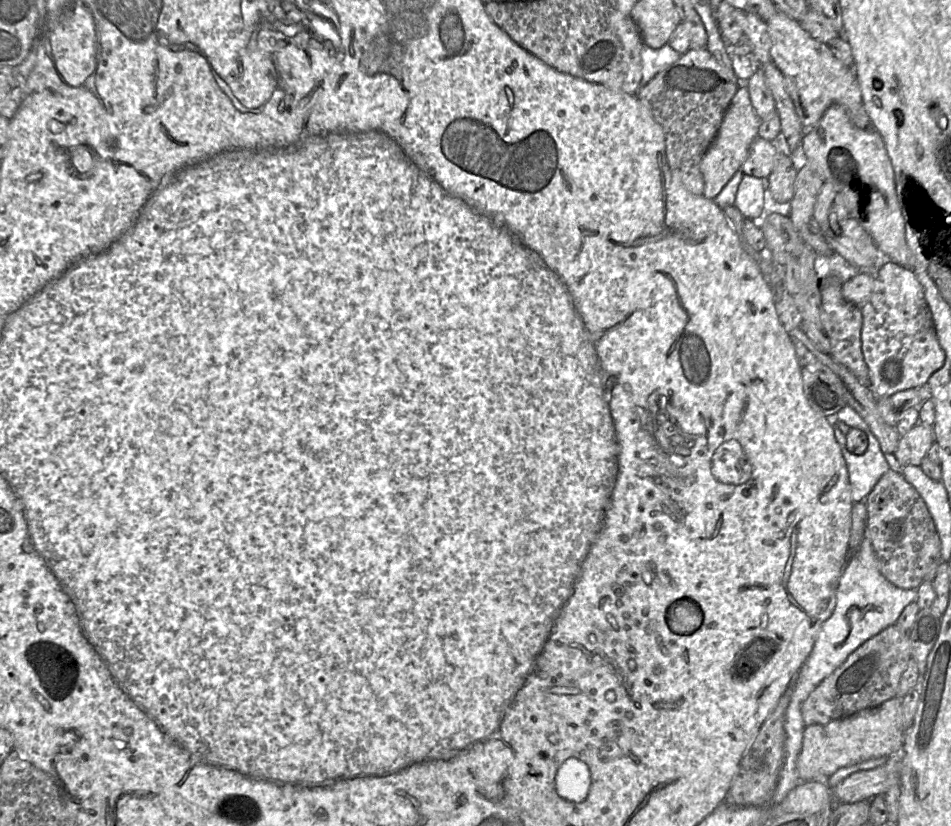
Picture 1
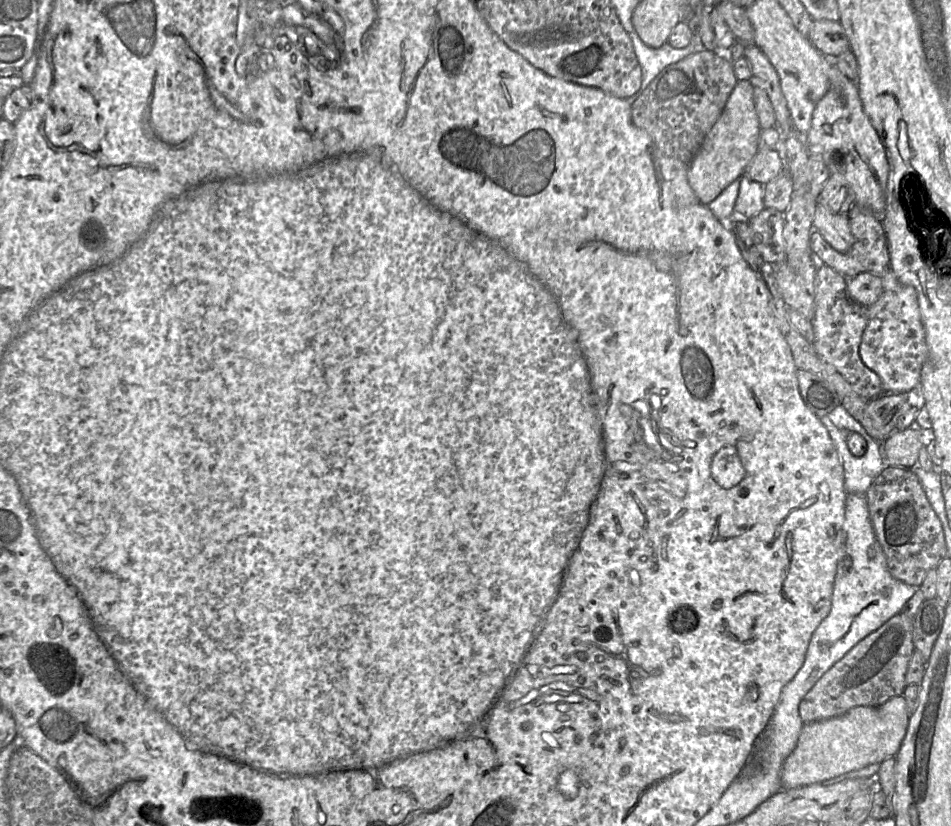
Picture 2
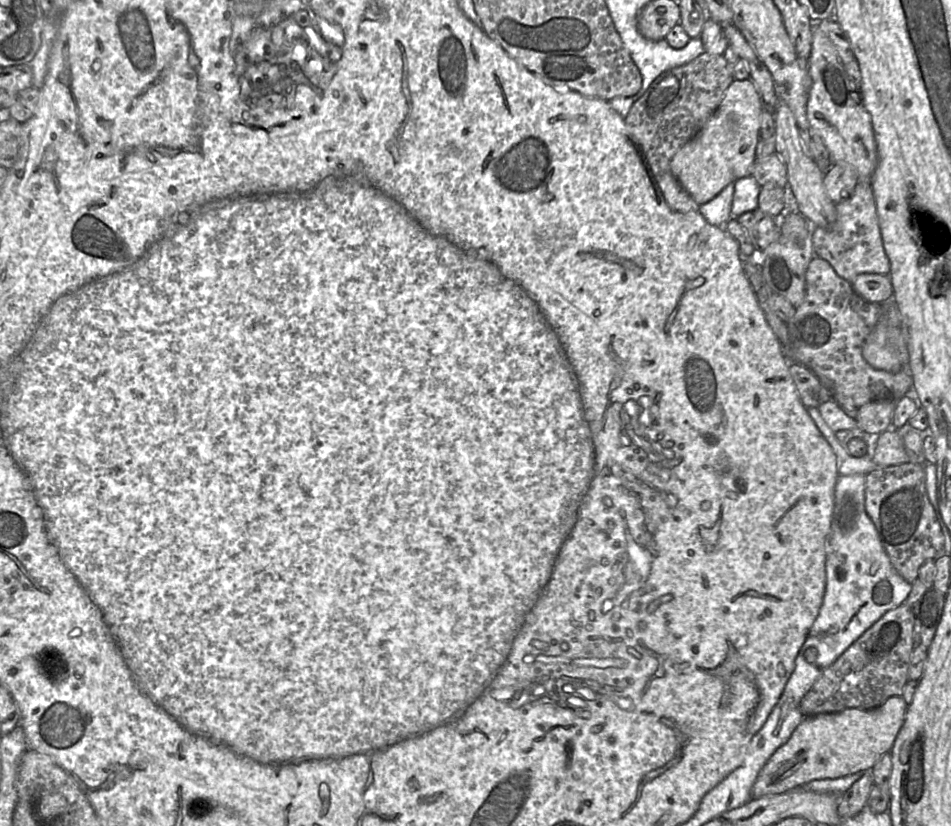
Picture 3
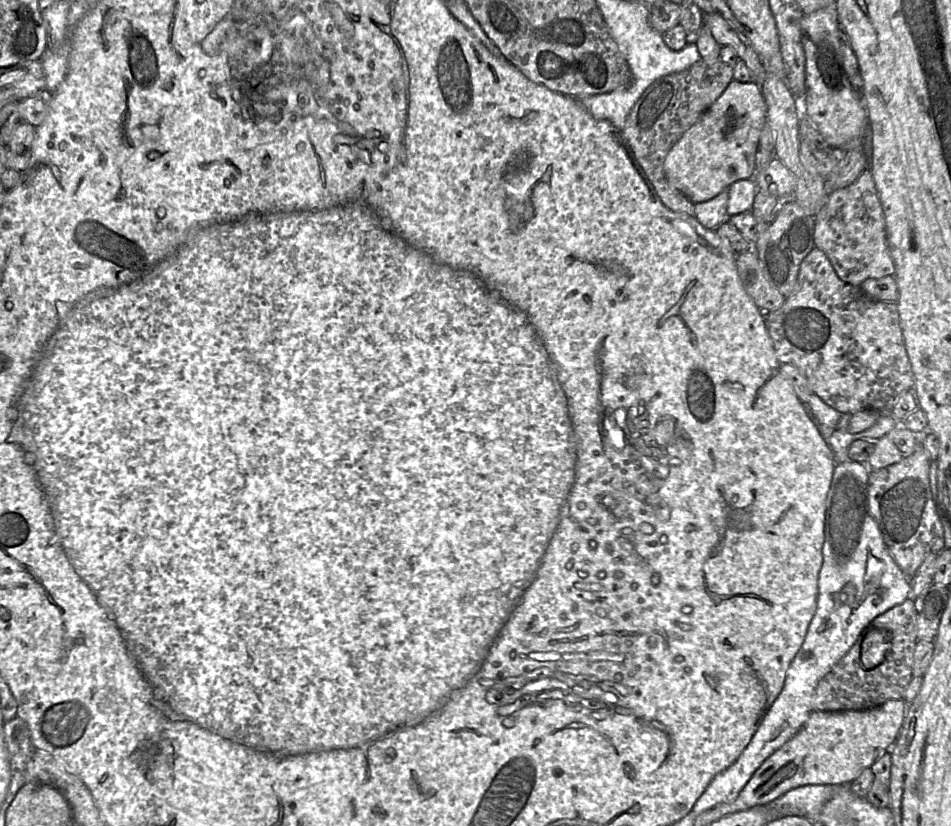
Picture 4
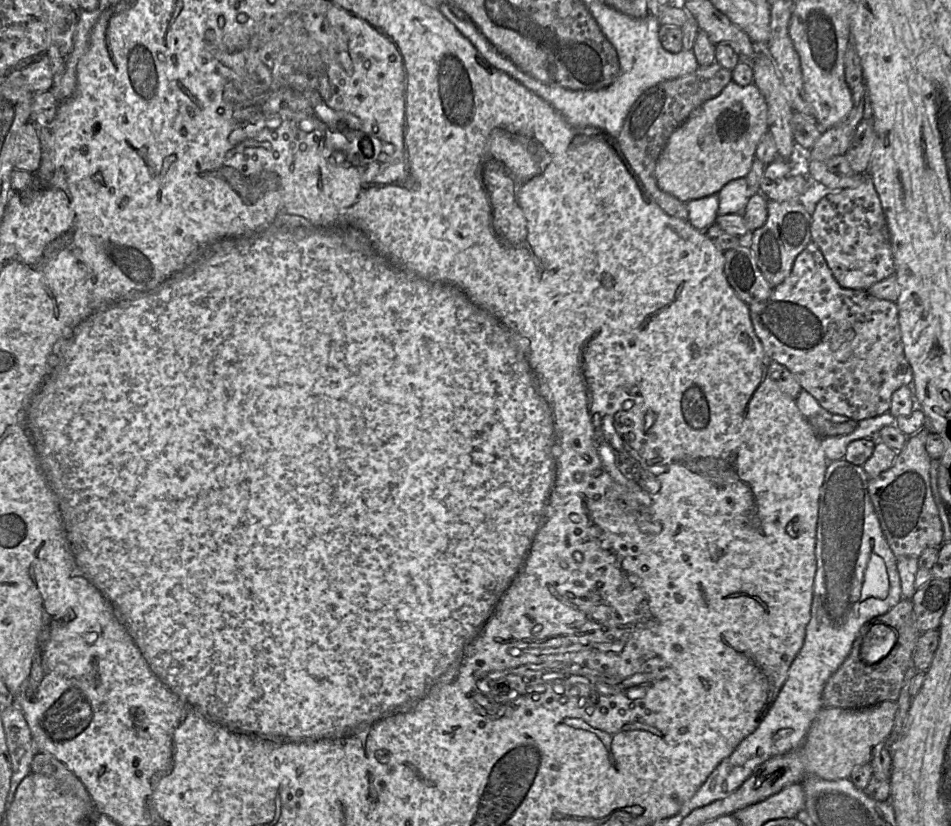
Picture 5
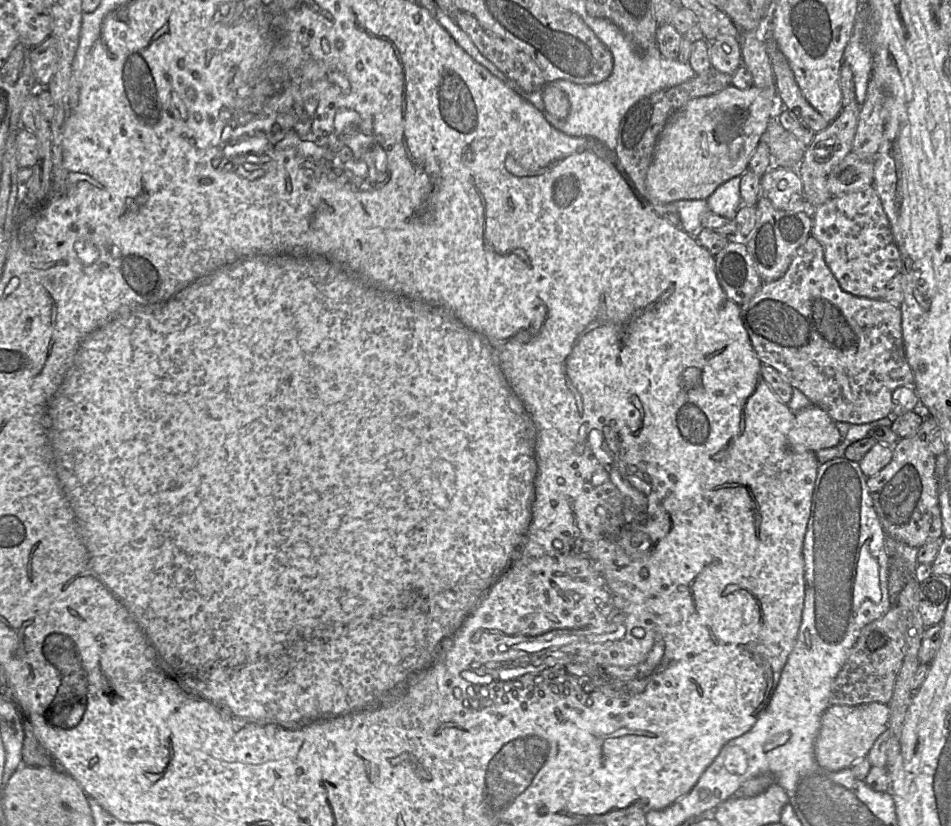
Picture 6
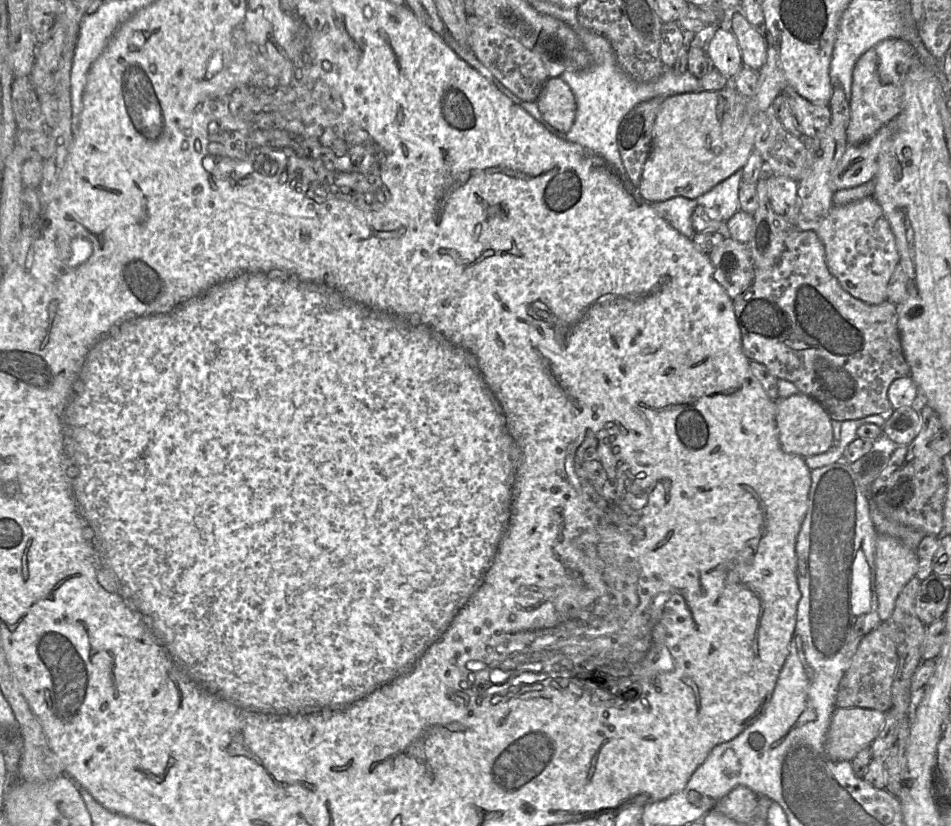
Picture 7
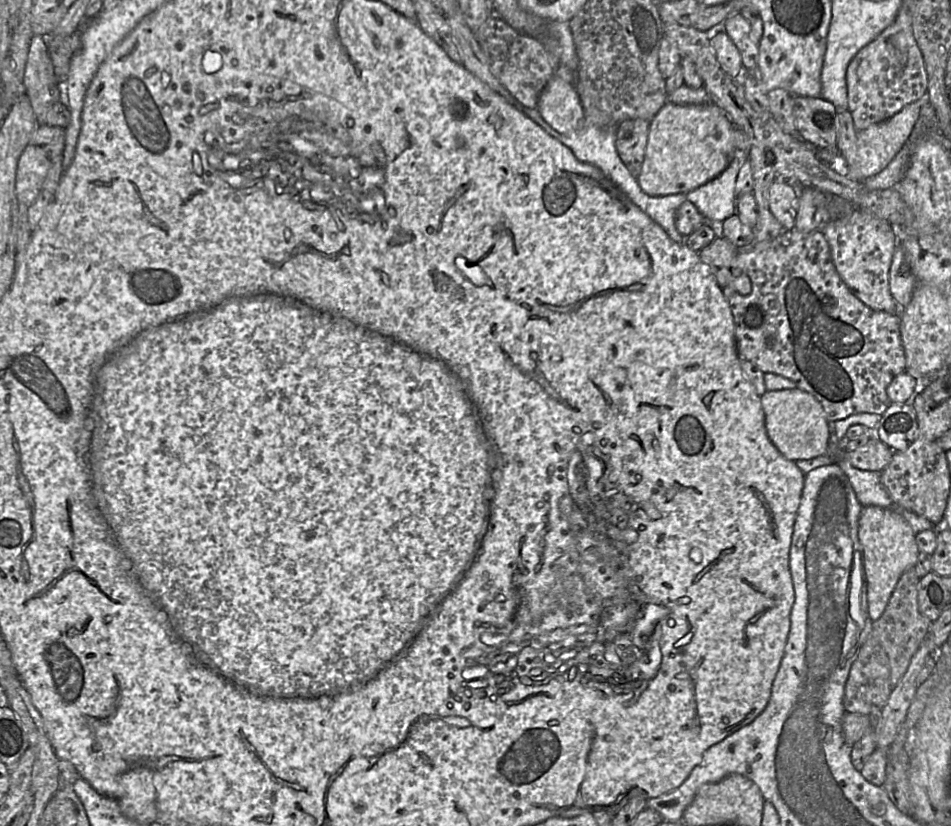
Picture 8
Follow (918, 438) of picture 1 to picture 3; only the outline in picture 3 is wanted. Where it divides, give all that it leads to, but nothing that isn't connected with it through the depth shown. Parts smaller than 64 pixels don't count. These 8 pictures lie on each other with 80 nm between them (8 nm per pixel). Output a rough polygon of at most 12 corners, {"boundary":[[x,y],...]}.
{"boundary":[[908,424],[879,435],[876,467],[909,462],[903,435]]}

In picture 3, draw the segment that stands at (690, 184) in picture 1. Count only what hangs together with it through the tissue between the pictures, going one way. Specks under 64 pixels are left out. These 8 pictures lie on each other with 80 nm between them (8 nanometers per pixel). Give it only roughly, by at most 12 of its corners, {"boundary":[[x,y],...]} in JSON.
{"boundary":[[704,51],[661,73],[624,118],[672,211],[700,205],[670,161],[734,65]]}

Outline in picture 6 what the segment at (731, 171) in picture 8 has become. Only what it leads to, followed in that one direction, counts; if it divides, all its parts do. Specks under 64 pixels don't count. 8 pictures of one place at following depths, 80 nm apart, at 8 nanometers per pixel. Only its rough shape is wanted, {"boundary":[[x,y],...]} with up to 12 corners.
{"boundary":[[741,176],[721,184],[709,210],[734,220],[742,205]]}

